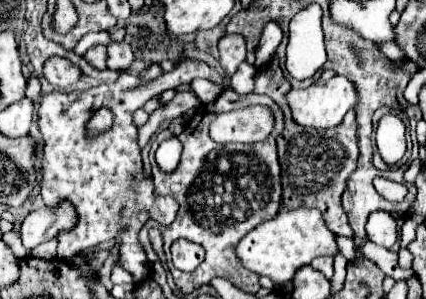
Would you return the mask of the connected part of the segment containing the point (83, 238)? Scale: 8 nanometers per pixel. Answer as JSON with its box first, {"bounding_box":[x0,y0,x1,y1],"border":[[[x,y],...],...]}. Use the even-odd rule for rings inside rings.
{"bounding_box":[37,60,223,282],"border":[[[181,60],[171,72],[161,74],[151,82],[143,82],[137,76],[131,76],[127,70],[123,70],[119,72],[119,80],[113,84],[99,84],[85,92],[52,92],[46,95],[46,104],[40,104],[37,111],[38,127],[45,140],[45,154],[41,162],[41,196],[49,208],[57,208],[63,200],[71,202],[79,216],[75,228],[59,232],[57,256],[61,260],[71,260],[75,254],[89,250],[91,246],[97,246],[113,238],[121,238],[121,250],[125,254],[123,256],[119,252],[121,266],[135,276],[135,282],[147,278],[147,256],[137,240],[137,232],[149,218],[161,224],[173,222],[179,204],[171,196],[157,198],[153,194],[153,182],[143,176],[141,150],[137,146],[137,128],[133,126],[131,116],[151,96],[157,96],[169,88],[191,84],[195,78],[223,82],[223,76],[209,64],[201,60]],[[101,106],[113,110],[113,128],[105,134],[95,136],[93,140],[87,140],[85,124],[91,118],[91,112]],[[75,180],[83,182],[75,186]]]}

